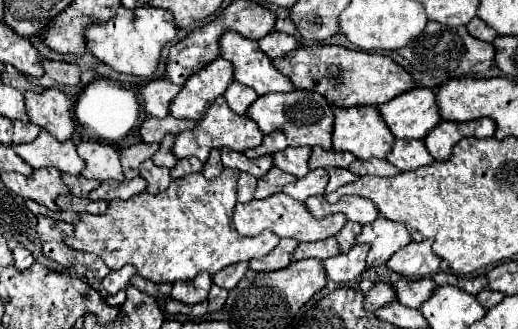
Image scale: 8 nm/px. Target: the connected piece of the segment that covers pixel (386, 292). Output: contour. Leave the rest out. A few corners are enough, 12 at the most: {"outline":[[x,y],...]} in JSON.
{"outline":[[377,282],[365,294],[365,306],[371,312],[397,300],[391,284]]}

